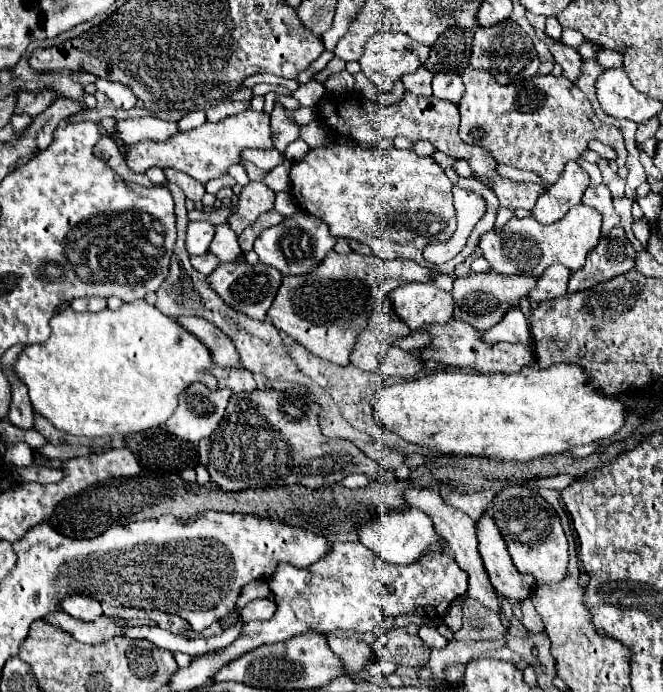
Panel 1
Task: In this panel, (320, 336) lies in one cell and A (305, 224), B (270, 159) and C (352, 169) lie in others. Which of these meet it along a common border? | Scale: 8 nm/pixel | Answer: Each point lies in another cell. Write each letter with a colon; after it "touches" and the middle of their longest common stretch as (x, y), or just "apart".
A: touches (311, 271)
B: apart
C: touches (400, 258)

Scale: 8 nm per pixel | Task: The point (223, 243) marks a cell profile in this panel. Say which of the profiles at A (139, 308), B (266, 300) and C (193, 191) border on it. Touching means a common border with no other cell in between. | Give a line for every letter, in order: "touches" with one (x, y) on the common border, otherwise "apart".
A: apart
B: touches (228, 262)
C: apart

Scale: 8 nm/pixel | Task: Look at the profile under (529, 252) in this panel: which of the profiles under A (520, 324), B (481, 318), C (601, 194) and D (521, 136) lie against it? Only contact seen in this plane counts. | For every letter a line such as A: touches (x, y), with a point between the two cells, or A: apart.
A: apart
B: touches (513, 274)
C: touches (596, 211)
D: apart

